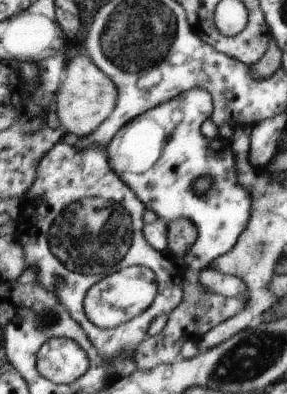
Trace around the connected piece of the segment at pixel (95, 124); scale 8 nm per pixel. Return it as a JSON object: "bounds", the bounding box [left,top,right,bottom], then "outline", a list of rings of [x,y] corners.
{"bounds":[56,54,118,137],"outline":[[[79,54],[69,59],[66,72],[67,76],[56,96],[58,118],[68,132],[79,137],[89,136],[110,118],[118,106],[118,85],[87,54]]]}

